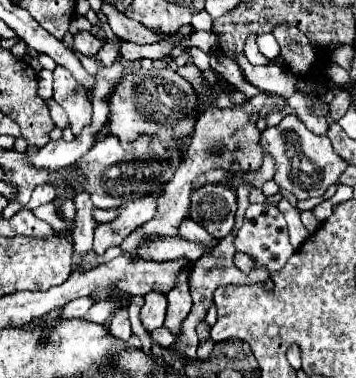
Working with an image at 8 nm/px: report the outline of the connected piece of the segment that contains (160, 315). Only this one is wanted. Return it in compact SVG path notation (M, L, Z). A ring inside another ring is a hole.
M150 292L146 296L146 304L140 310L140 322L148 332L154 332L164 324L164 312L166 312L166 296Z

